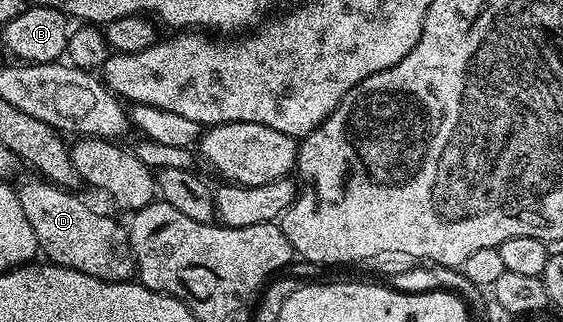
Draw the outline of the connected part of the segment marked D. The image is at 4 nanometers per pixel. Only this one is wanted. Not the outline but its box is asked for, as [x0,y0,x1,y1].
[16,180,136,282]

